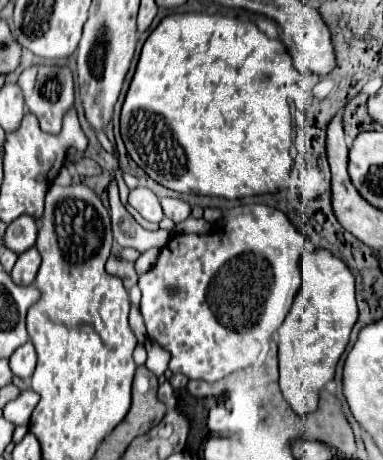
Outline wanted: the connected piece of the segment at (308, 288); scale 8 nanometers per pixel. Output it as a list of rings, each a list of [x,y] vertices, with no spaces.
[[[324,250],[302,252],[304,282],[296,294],[294,306],[284,324],[278,328],[280,350],[280,390],[284,400],[298,416],[318,410],[320,392],[326,382],[334,378],[336,364],[350,340],[352,326],[358,318],[354,298],[354,276],[348,266]]]

